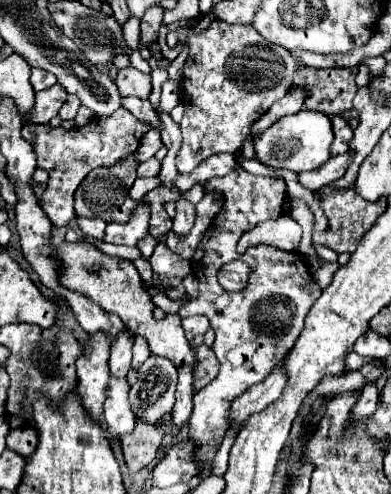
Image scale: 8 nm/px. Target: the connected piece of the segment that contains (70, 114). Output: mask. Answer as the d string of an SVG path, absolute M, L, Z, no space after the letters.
M69 96L69 98L65 100L65 104L63 104L63 108L59 110L59 116L61 116L63 120L73 120L75 114L77 114L77 110L79 110L79 106L81 106L79 98L77 98L77 96Z

